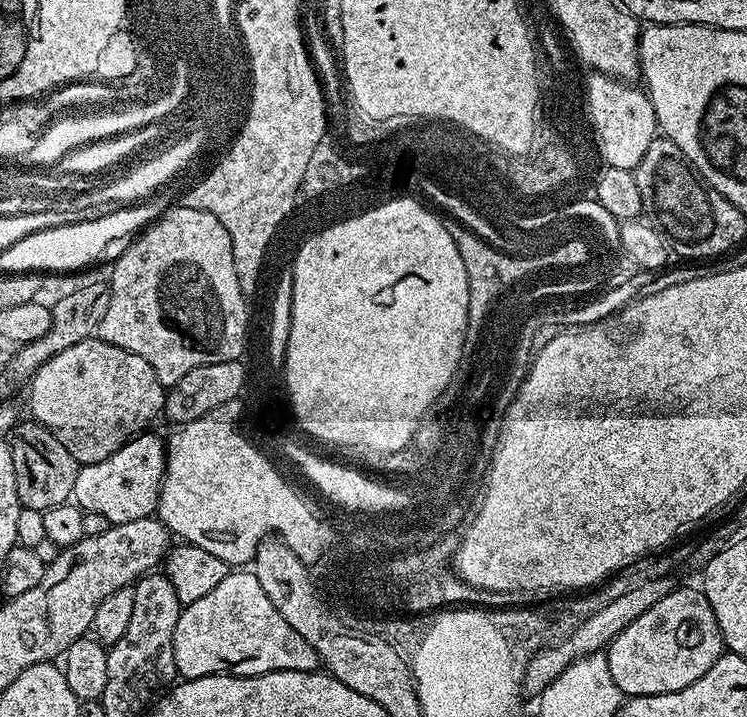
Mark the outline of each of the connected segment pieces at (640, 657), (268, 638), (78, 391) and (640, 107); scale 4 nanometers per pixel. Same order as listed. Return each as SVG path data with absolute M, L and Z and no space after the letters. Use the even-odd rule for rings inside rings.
M676 586L670 594L666 594L666 598L654 602L654 606L650 606L650 610L642 614L642 618L634 618L630 626L623 628L608 645L606 655L610 674L625 697L653 696L663 692L682 690L690 686L690 682L698 682L698 678L702 678L706 670L710 670L710 666L718 662L718 658L725 650L718 618L714 618L714 610L703 591L699 587Z
M252 570L229 571L228 576L222 578L222 582L218 582L218 586L214 586L214 590L210 590L210 594L198 598L198 602L190 602L181 607L178 626L174 626L174 662L177 673L184 680L197 680L203 676L261 676L267 672L285 672L286 670L314 672L321 667L320 658L315 653L314 647L310 646L310 643L306 642L302 635L286 622L286 619L282 618L282 614L278 614L278 610L274 610L273 603L266 598L266 593L262 590L261 583L258 582L258 578L255 577Z
M99 338L77 342L75 346L69 346L66 350L62 350L62 354L54 354L54 358L50 358L34 373L30 381L30 387L32 387L32 389L28 392L28 404L32 407L31 419L35 421L35 423L43 426L43 428L49 428L54 434L54 438L58 438L58 442L62 442L62 446L66 446L66 450L70 450L70 454L74 454L76 463L81 466L97 464L106 458L110 458L110 454L114 454L114 450L118 450L127 440L131 440L133 436L145 431L145 429L151 425L148 423L150 423L156 415L159 417L161 413L163 413L164 398L166 395L164 384L158 382L158 374L154 374L150 362L138 358L138 354L130 354L130 350L122 350L118 346L110 346L110 342L102 342Z
M592 74L588 88L586 84L586 116L587 112L596 148L607 167L620 167L632 172L638 162L642 162L642 154L650 150L650 142L657 139L658 121L652 100L647 91L640 89L639 92L631 83L616 80L612 76Z

